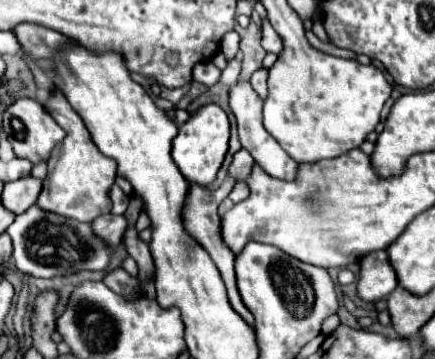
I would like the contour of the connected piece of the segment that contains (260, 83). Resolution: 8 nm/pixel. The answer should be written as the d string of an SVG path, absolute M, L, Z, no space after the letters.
M262 68L262 70L256 70L254 74L252 74L252 78L250 78L250 84L254 86L254 90L256 90L256 94L262 98L262 100L266 100L266 94L268 94L268 88L266 88L266 70Z

